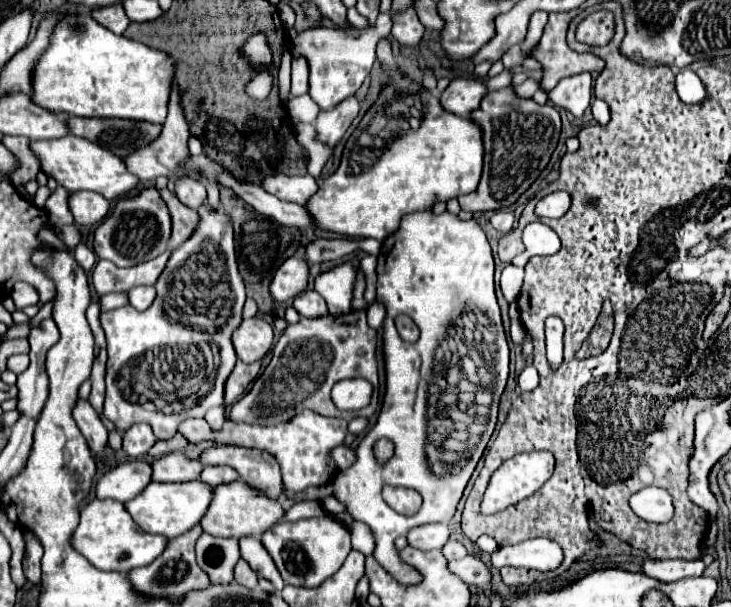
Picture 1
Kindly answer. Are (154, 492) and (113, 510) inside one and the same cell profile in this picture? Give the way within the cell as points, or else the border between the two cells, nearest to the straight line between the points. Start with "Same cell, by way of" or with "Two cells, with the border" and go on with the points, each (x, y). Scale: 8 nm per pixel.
Two cells, with the border (125, 504), (128, 514), (131, 515), (133, 521), (143, 531), (162, 535), (168, 540)

